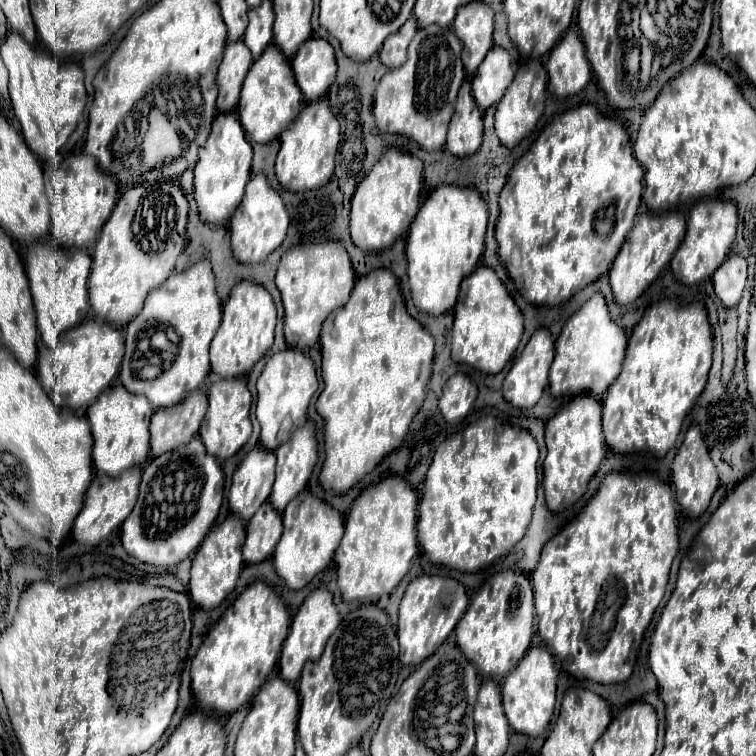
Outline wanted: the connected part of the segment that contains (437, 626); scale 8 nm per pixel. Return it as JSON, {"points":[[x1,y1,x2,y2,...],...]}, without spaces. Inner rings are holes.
{"points":[[423,574,409,582,401,606,399,606,399,624,397,624,397,636,399,636,399,660,405,666,421,664,447,636,453,632,455,624,463,616,465,608,469,604,467,590,461,582,453,578,443,578,437,574]]}

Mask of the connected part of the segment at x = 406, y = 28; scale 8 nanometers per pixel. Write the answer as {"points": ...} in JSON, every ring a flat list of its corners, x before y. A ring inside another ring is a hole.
{"points":[[411,16,407,20,407,24,403,24,403,28,399,28,399,32,387,36,381,52,379,52,379,58,383,58,387,62,389,68,395,68,399,64,403,64,403,60,407,60,407,46,409,42,413,40,417,32,417,20]]}

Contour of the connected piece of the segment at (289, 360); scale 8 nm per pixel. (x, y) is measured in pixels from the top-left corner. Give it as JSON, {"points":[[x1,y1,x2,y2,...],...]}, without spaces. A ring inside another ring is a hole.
{"points":[[287,348,287,350,281,350,281,352,275,352,269,356,259,380,257,380,257,410,255,410,255,416,261,424,261,444,269,450,275,450,279,444,283,444,283,440,287,440,287,436,291,436,291,432,299,426,299,424,305,424,307,420,307,406,309,406,309,400,311,396,317,392,319,388,319,382,317,382,317,372,315,372,315,362,305,356,303,352,299,350,293,350,293,348]]}

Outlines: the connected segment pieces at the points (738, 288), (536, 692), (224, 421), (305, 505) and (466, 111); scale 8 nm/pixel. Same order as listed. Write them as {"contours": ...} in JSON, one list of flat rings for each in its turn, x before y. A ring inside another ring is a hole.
{"contours":[[[729,254,713,274,715,294,725,308,737,306,747,282,747,260,741,254]],[[531,646,523,660,507,674,503,680,503,706,505,716,515,732,523,732,527,736,539,736,545,732,553,710,555,710,555,688,557,688,557,664,551,652,543,646]],[[243,376,215,380,209,388,207,398,209,398,209,410,201,422,199,438,205,444,207,452,211,452,211,456,217,456,219,460,231,458,241,446,247,444,247,440,251,436,251,420,249,420,251,392,247,388,247,380]],[[307,488,285,508,283,512,283,524,285,532,273,552,273,562,277,574,287,582,289,588,299,590,307,586,315,574,327,568,327,564,333,558,333,552,337,550,343,532,345,532,345,522,339,510,311,494]],[[465,80,459,88,455,112,449,122,447,150,455,156,475,154,483,140,483,114,471,96,471,82]]]}

